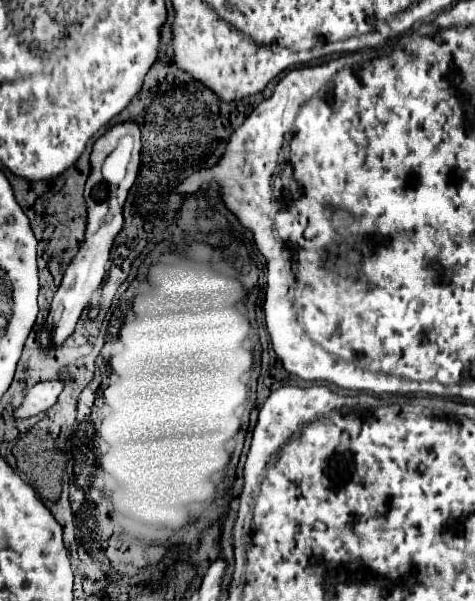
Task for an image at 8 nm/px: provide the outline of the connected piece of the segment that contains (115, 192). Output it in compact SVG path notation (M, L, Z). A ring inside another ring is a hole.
M132 121L128 123L120 123L120 125L114 125L112 129L108 129L96 143L94 143L94 149L92 149L92 155L90 155L90 163L92 163L92 173L86 181L86 191L84 191L84 197L86 197L86 205L88 205L88 229L86 229L86 241L82 243L80 247L80 253L74 257L74 261L70 263L70 267L66 269L64 273L64 279L62 279L62 285L58 289L58 293L54 295L54 301L52 301L52 309L50 309L50 315L46 319L46 327L43 327L40 331L40 351L45 352L50 347L50 339L54 345L62 345L74 331L74 325L76 321L80 319L80 313L82 309L86 307L86 303L90 301L92 293L102 285L104 281L104 275L106 275L106 263L110 259L110 247L114 243L114 237L120 233L122 229L122 207L124 207L124 201L126 201L126 195L130 191L130 187L134 185L136 181L136 175L138 175L138 167L140 167L140 151L142 151L142 141L140 141L140 129L138 125L134 125ZM124 135L132 135L134 137L134 151L132 151L132 159L128 163L128 171L126 171L126 177L122 177L120 183L110 183L104 173L102 173L102 165L106 161L106 157L118 147L120 139Z

